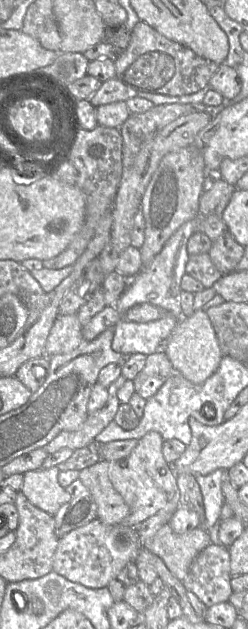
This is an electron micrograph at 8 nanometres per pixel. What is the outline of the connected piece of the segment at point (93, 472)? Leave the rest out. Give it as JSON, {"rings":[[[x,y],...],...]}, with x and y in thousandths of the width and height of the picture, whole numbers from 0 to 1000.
{"rings":[[[407,730],[327,747],[319,755],[391,801],[391,824],[431,835],[484,833],[516,820],[524,808],[448,768],[440,733]]]}

